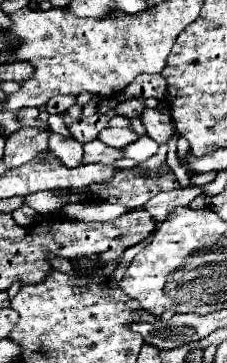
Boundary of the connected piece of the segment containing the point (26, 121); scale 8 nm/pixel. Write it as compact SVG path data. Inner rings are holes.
M23 109L19 113L19 121L23 123L23 127L45 127L43 121L37 121L39 109Z

